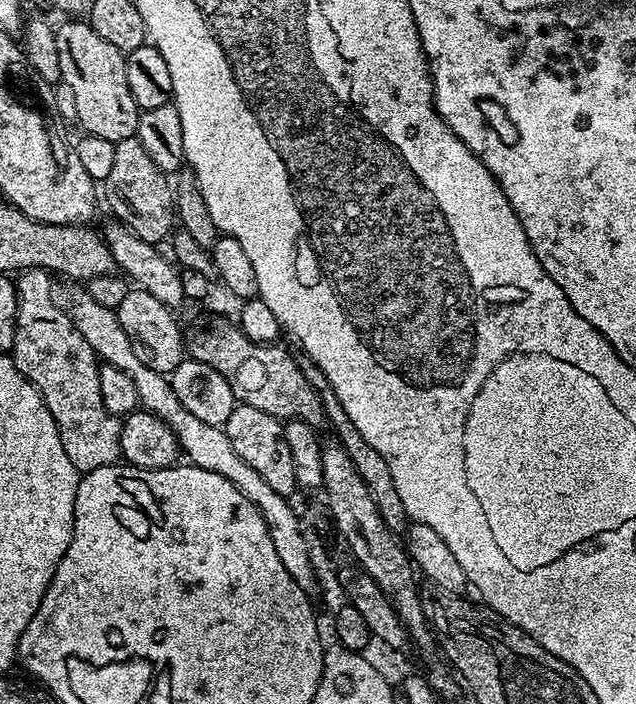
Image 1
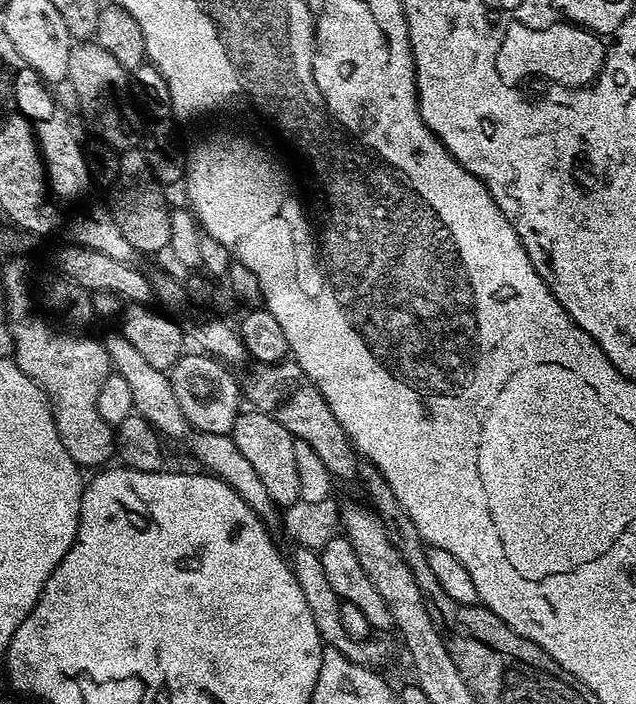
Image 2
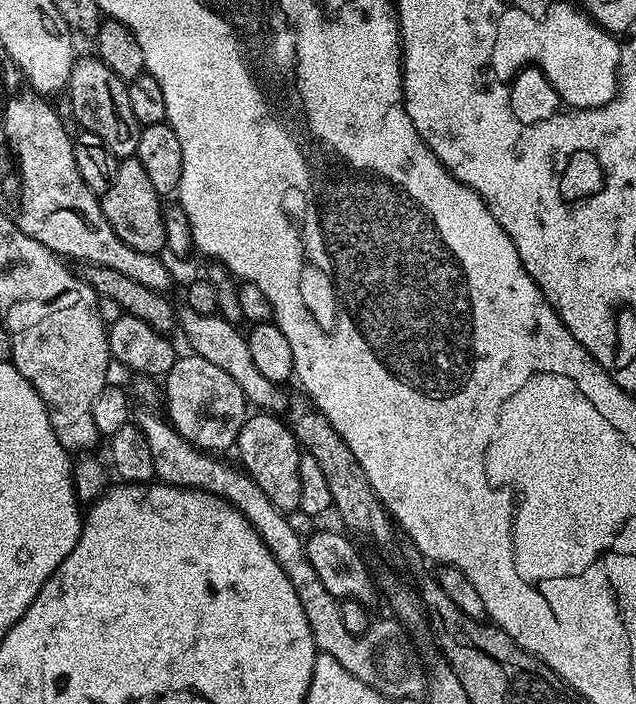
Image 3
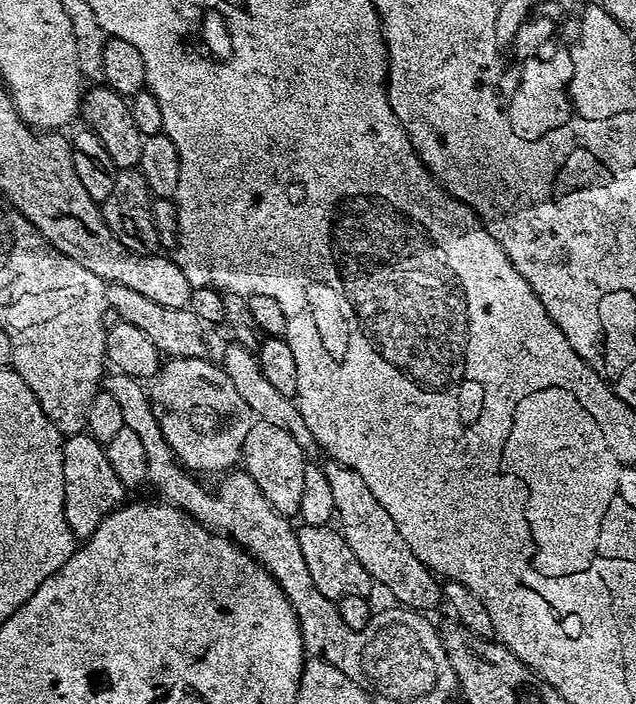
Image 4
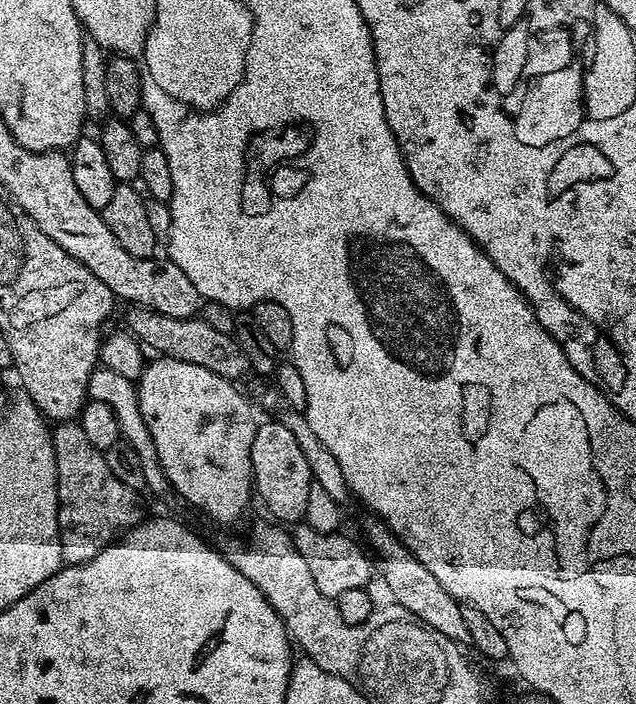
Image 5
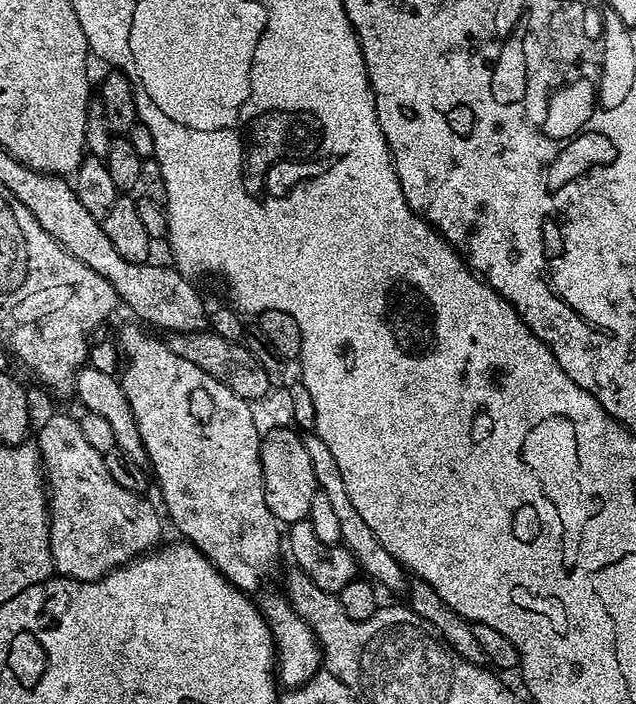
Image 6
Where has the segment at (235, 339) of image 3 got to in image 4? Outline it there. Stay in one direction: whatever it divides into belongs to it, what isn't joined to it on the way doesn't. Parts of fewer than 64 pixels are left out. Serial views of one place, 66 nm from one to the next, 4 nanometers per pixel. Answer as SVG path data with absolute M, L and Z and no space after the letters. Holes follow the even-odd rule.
M228 342L224 348L224 353L218 357L218 363L223 368L230 382L234 382L234 390L238 390L238 395L242 397L242 402L252 411L256 420L271 422L273 426L282 426L298 446L302 446L302 454L309 461L319 461L322 456L322 449L319 442L310 434L310 426L306 426L306 418L302 418L299 407L294 403L293 397L278 394L274 386L270 386L270 381L266 379L266 374L262 374L262 366L256 361L255 351L251 348L244 348L235 342Z

